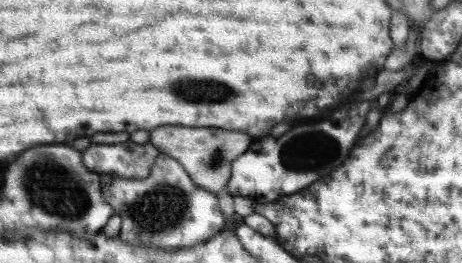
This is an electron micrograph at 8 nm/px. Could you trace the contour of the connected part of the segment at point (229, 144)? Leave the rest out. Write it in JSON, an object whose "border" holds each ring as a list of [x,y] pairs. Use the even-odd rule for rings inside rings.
{"border":[[[166,125],[150,133],[150,143],[158,145],[161,154],[181,162],[188,169],[189,176],[201,189],[218,194],[228,187],[229,180],[232,179],[234,160],[244,155],[244,151],[249,151],[253,140],[246,133],[232,133],[224,129],[204,129],[204,127],[186,129],[186,127]]]}

